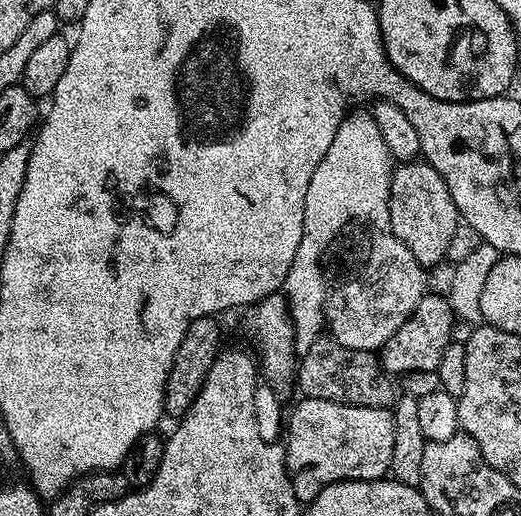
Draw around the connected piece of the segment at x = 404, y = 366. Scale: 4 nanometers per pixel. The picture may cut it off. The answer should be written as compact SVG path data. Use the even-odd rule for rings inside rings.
M434 291L427 292L420 303L416 303L416 311L412 311L400 331L396 331L392 339L381 342L380 360L383 369L390 375L438 370L444 347L448 347L455 336L454 325L456 326L456 318L449 300L445 296L437 297Z

